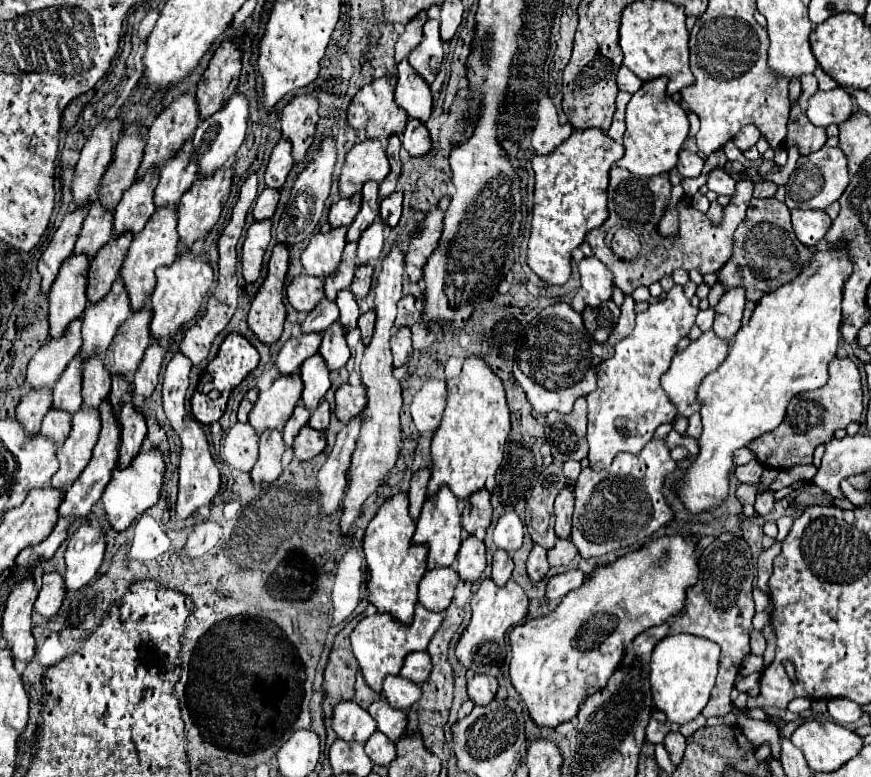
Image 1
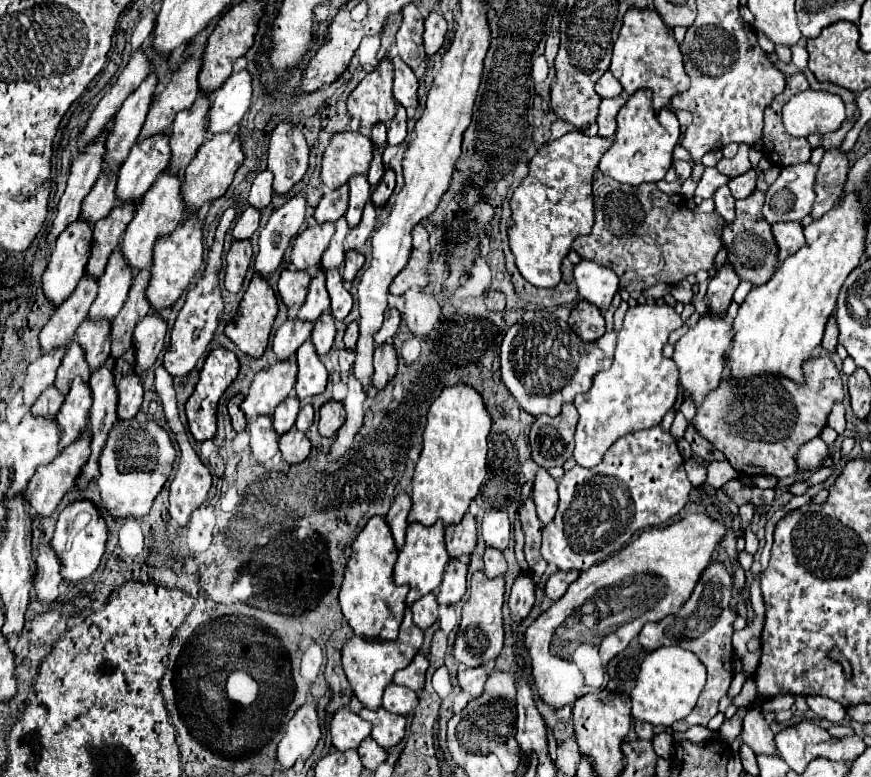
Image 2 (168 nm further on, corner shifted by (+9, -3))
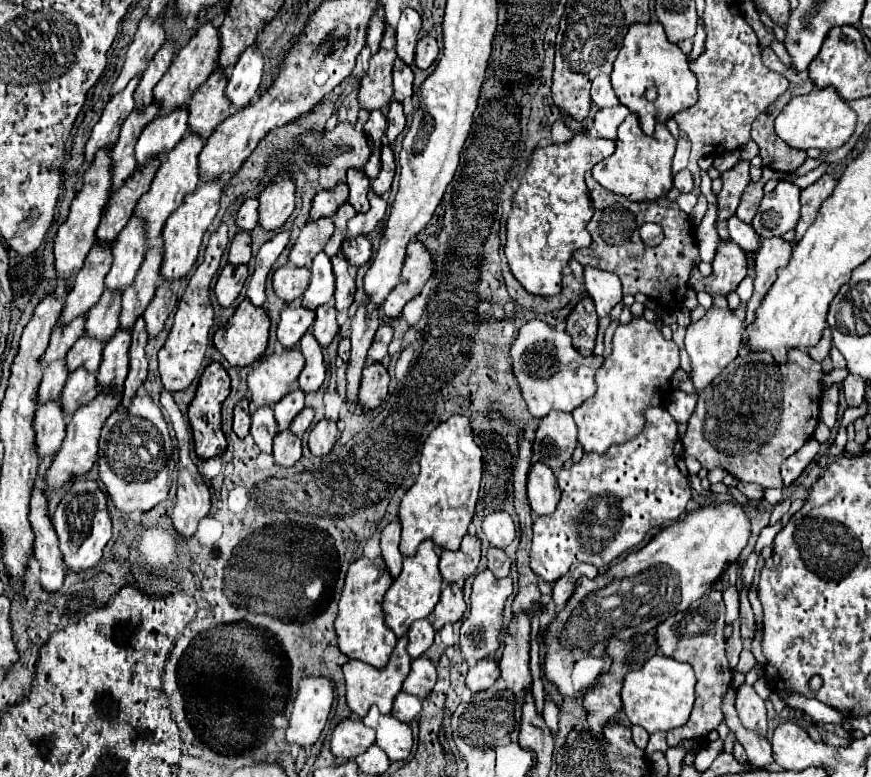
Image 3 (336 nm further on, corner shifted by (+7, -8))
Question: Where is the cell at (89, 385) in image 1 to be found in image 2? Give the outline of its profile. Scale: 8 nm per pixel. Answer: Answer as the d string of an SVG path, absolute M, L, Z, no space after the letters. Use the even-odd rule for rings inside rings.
M88 318L76 332L76 340L84 350L90 370L98 370L102 362L110 356L110 324L108 322L90 322Z

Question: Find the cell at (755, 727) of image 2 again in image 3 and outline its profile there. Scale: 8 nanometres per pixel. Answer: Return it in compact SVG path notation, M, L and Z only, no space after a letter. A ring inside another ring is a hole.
M744 683L736 689L736 711L738 711L744 727L760 731L762 735L766 735L768 727L766 727L764 699L758 697L758 693L754 691L752 685Z

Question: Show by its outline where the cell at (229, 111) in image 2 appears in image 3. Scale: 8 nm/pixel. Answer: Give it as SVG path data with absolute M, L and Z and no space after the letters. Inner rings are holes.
M256 45L246 47L244 53L238 57L236 65L230 67L226 95L232 101L234 109L242 109L252 99L256 99L256 91L262 81L262 69L264 57Z

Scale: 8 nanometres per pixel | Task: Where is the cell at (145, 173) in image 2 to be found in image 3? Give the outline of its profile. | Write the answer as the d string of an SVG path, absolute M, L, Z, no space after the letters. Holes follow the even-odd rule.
M188 105L180 107L180 111L172 111L172 115L158 115L144 127L142 135L136 143L136 161L138 165L146 165L154 157L164 157L188 131Z

